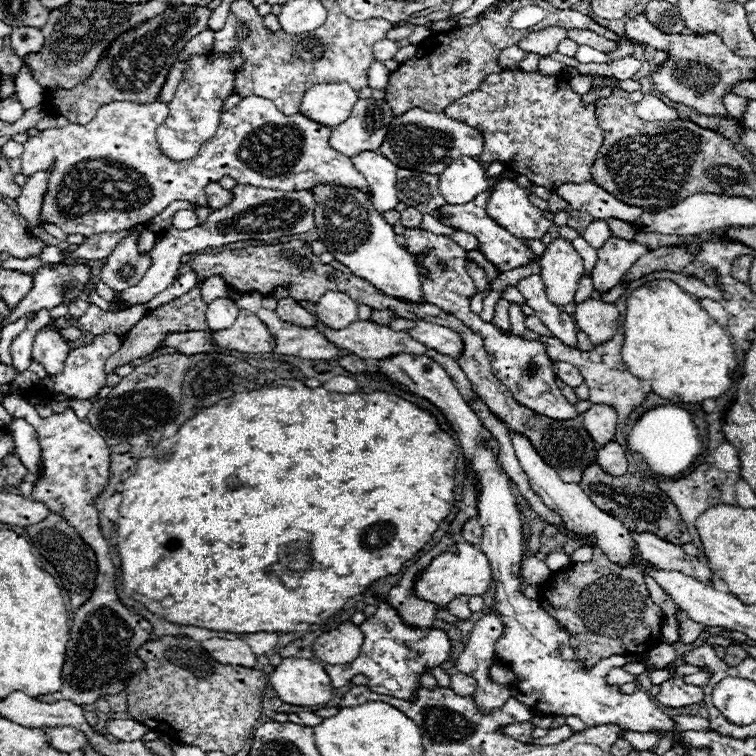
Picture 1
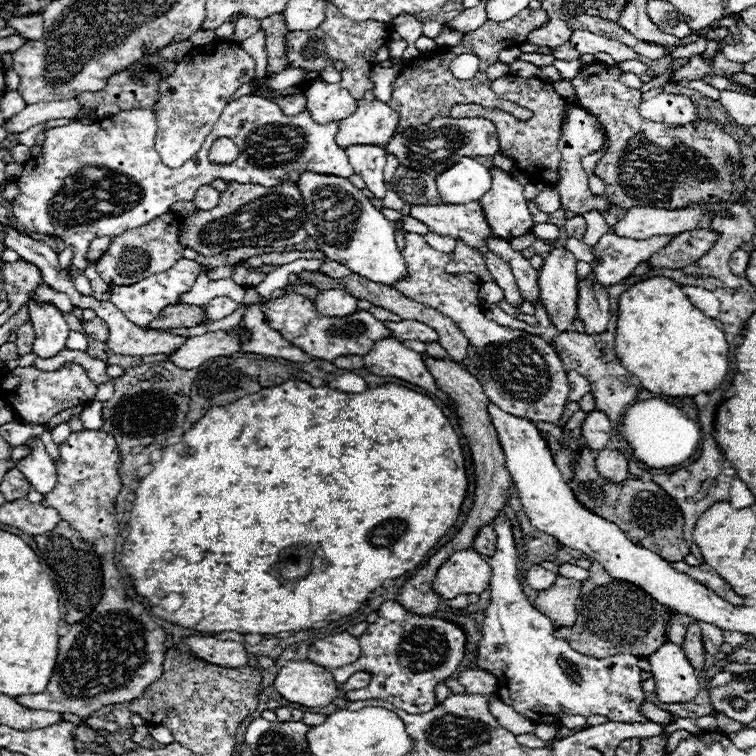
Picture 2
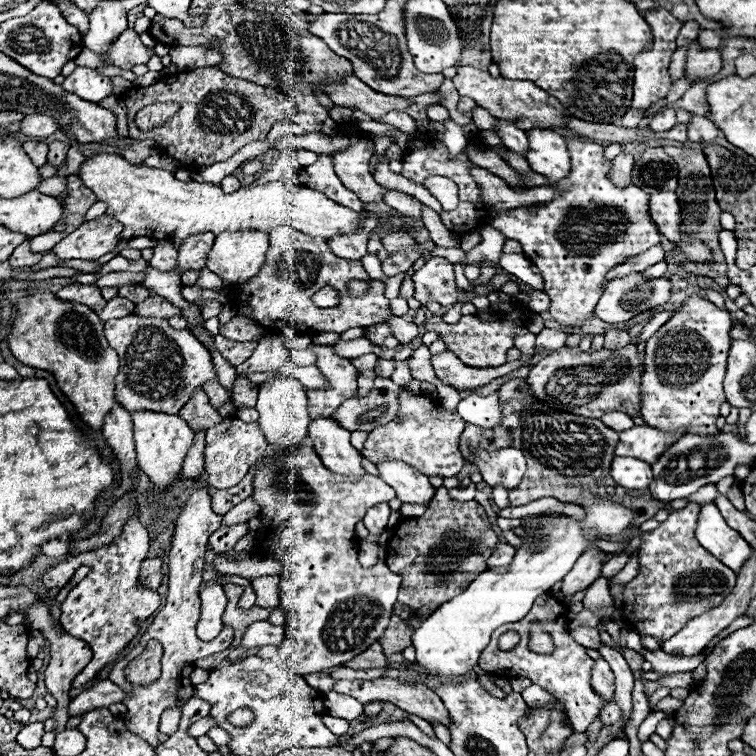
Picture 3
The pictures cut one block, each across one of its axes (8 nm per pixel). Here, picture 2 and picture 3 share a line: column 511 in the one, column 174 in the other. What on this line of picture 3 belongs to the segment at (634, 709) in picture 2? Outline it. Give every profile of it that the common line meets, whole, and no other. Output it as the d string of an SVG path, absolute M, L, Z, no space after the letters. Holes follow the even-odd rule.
M202 472L200 478L194 480L194 488L192 494L188 496L186 504L182 506L178 518L176 518L176 526L174 526L174 534L172 534L172 542L170 542L170 554L168 554L168 598L166 598L166 606L156 614L154 622L148 626L148 630L142 634L142 638L138 640L136 646L132 646L112 668L110 672L110 680L114 684L118 684L120 688L136 688L132 692L132 696L128 700L124 700L128 714L124 718L126 728L140 736L142 740L146 740L150 746L156 746L156 734L158 734L158 720L160 714L166 708L172 706L184 706L184 700L192 698L192 684L190 684L190 672L194 670L194 662L210 656L214 652L222 652L230 646L232 642L232 630L230 628L222 628L222 632L212 640L212 642L202 642L196 638L196 622L200 618L200 598L198 598L198 588L202 582L202 568L204 568L204 554L206 554L206 546L208 546L208 538L212 536L212 532L216 532L220 528L222 518L218 514L212 512L212 494L210 494L210 486L208 486L208 474ZM148 640L158 640L164 648L162 654L162 674L158 680L154 680L152 684L146 686L134 686L126 680L124 676L124 668L130 664L130 660L134 660L136 656L140 656L146 648Z

